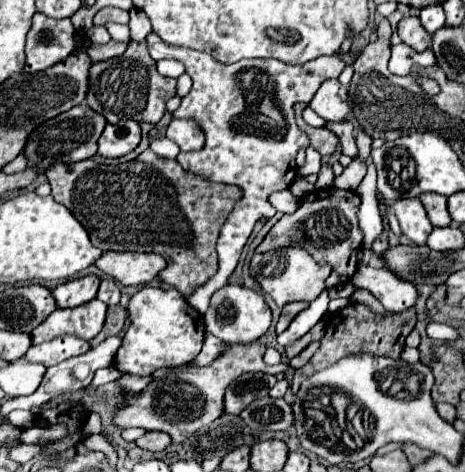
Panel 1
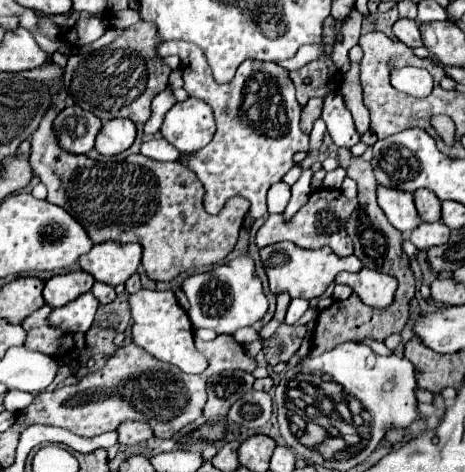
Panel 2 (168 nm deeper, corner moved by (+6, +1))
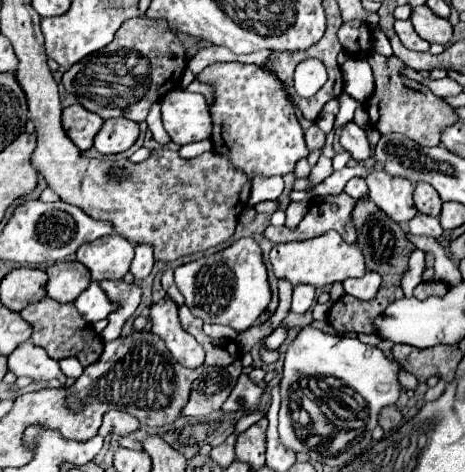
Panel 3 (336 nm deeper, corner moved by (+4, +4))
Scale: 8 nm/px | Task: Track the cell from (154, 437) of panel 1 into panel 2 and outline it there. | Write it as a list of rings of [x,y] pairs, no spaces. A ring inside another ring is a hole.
[[[125,422],[119,430],[119,444],[123,446],[137,446],[153,438],[153,430],[145,422]]]

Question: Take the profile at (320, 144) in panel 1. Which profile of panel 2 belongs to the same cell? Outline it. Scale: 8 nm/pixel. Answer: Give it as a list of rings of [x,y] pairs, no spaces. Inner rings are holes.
[[[313,98],[309,100],[303,110],[301,110],[301,130],[305,134],[311,132],[311,126],[313,126],[313,120],[321,116],[321,106],[323,106],[323,100],[321,98]]]

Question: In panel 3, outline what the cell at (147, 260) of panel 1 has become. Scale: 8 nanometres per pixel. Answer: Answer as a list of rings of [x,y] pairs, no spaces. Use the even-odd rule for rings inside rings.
[[[107,235],[81,245],[77,261],[91,271],[93,281],[123,279],[133,261],[133,245],[121,235]]]

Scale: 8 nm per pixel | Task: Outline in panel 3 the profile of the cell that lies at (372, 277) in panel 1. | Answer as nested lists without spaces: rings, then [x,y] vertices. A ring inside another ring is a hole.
[[[369,271],[359,279],[345,279],[345,281],[341,281],[341,285],[343,285],[345,293],[349,293],[357,299],[371,299],[371,297],[375,297],[375,293],[381,285],[381,277],[379,277],[379,273]]]

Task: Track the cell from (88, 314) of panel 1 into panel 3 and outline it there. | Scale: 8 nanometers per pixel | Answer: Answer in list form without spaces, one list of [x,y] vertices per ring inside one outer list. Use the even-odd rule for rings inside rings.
[[[91,283],[75,301],[75,307],[79,309],[79,313],[83,315],[83,319],[87,323],[97,323],[101,319],[107,319],[109,313],[113,313],[117,309],[117,303],[113,303],[107,293],[103,293],[103,289],[99,289],[99,283]]]

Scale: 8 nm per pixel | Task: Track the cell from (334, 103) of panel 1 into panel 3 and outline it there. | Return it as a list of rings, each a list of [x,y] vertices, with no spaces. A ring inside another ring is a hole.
[[[353,121],[343,127],[341,145],[343,145],[343,149],[347,153],[351,153],[351,157],[355,161],[365,161],[365,159],[371,157],[371,149],[369,149],[369,141],[367,141],[365,129],[361,129],[359,125],[355,125]]]

